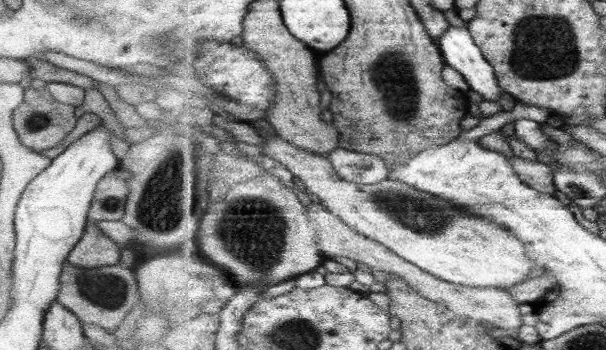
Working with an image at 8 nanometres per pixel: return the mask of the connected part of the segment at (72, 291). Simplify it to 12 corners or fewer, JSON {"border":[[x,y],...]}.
{"border":[[66,260],[56,301],[114,332],[141,301],[134,269]]}

